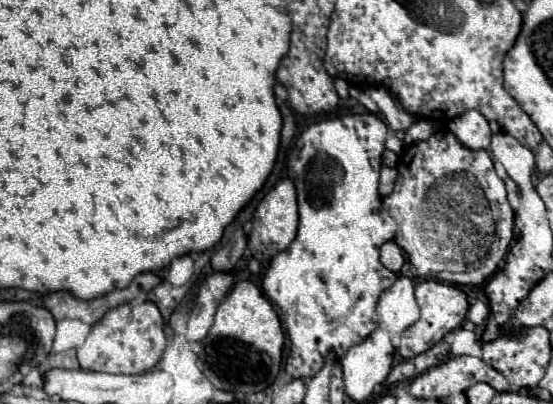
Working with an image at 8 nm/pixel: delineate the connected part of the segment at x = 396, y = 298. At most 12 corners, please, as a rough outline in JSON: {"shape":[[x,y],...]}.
{"shape":[[411,278],[379,296],[379,326],[399,334],[419,320]]}

